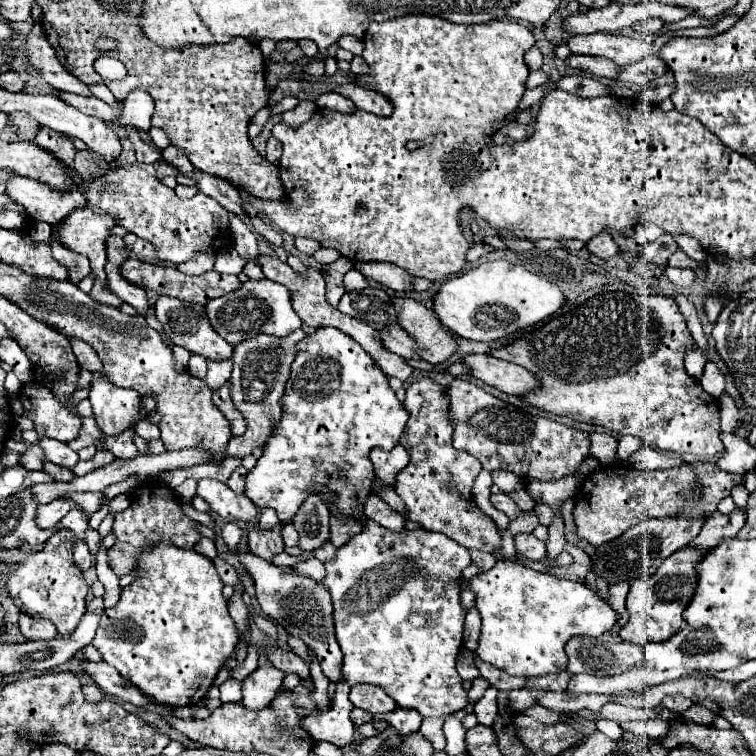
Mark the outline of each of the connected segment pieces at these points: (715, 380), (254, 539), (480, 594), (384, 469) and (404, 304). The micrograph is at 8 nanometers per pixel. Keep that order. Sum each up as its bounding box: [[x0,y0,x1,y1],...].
[[700,362,725,399],[245,522,285,560],[469,560,617,678],[369,444,409,486],[393,298,457,364]]

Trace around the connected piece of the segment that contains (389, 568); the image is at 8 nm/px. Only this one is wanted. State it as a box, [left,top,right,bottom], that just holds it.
[307,520,471,746]

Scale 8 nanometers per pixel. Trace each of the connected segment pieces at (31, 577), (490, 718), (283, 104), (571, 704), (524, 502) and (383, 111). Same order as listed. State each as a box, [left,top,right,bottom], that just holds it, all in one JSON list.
[[5,532,89,634],[475,686,499,726],[273,96,299,116],[537,692,611,712],[511,490,535,510],[333,84,391,116]]

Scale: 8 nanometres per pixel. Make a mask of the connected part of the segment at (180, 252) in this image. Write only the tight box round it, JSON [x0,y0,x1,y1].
[87,166,229,264]

